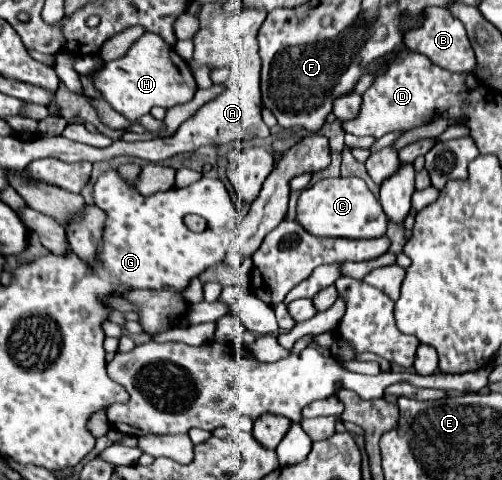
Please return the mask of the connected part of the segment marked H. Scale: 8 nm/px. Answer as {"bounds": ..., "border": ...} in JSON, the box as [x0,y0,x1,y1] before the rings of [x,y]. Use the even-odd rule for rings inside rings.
{"bounds":[91,33,197,121],"border":[[[145,33],[125,55],[125,83],[123,69],[119,63],[109,63],[109,73],[93,73],[91,81],[95,89],[101,93],[103,101],[107,101],[117,113],[121,113],[129,121],[139,121],[151,107],[175,107],[177,103],[189,103],[197,91],[197,83],[189,65],[175,53],[171,45],[167,45],[161,37],[153,33]],[[111,81],[111,83],[107,83]]]}

